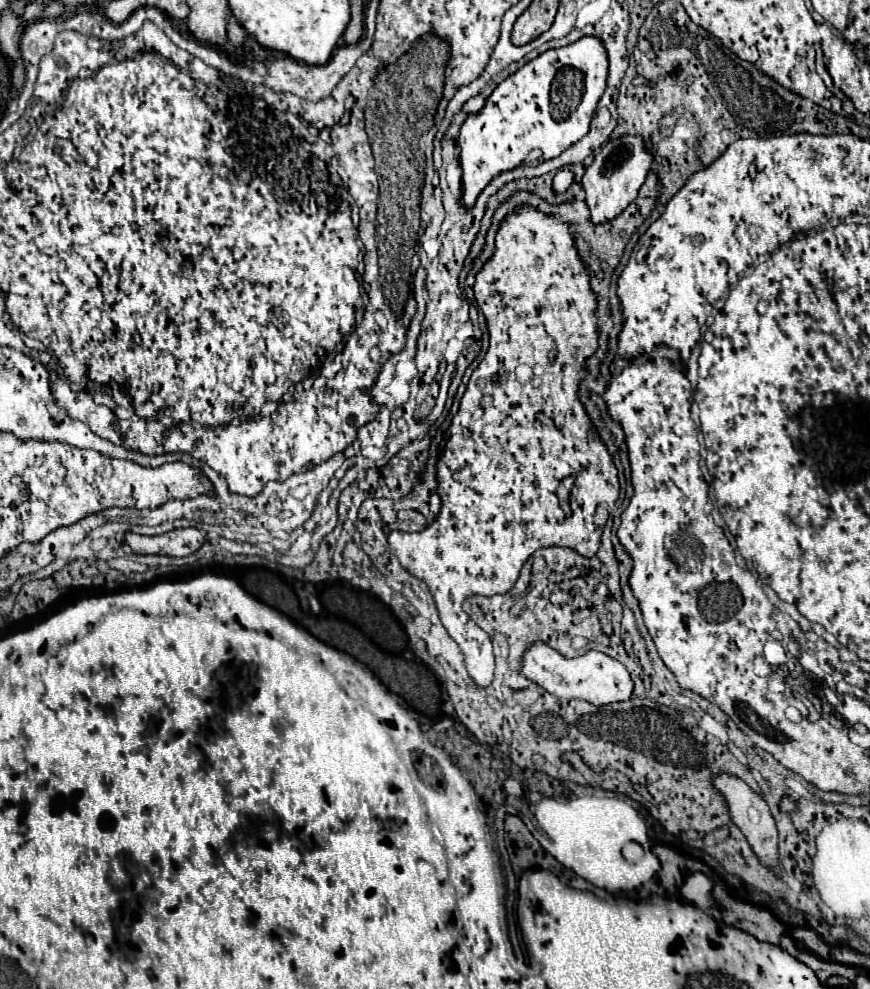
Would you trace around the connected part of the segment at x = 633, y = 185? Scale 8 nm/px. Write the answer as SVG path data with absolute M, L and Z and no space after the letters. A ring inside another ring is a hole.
M624 135L616 141L608 141L602 147L602 151L594 157L594 163L586 169L582 179L582 187L586 191L586 205L590 209L590 221L594 225L602 225L618 217L638 195L638 189L642 187L650 167L652 155L646 153L640 137Z

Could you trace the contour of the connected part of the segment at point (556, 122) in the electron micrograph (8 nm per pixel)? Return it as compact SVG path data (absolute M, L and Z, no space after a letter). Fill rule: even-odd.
M582 37L576 43L566 45L562 49L546 51L536 59L528 61L514 75L506 77L488 97L486 107L478 115L470 115L464 121L458 135L464 207L472 209L476 205L478 195L484 191L484 187L488 187L488 183L496 175L512 171L514 167L540 165L542 161L550 161L568 147L572 147L574 143L578 143L590 131L590 121L594 117L596 105L606 89L606 77L608 77L608 59L606 49L602 41L598 41L598 37Z

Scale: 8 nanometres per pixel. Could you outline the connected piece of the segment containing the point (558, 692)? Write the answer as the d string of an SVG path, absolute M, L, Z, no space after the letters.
M534 643L526 653L524 653L524 663L522 663L522 673L538 683L542 689L556 697L570 697L570 699L584 699L596 707L600 705L610 705L616 701L628 701L634 691L634 681L628 673L628 669L600 653L600 651L588 651L582 657L574 659L564 659L558 651L548 647L546 643Z

